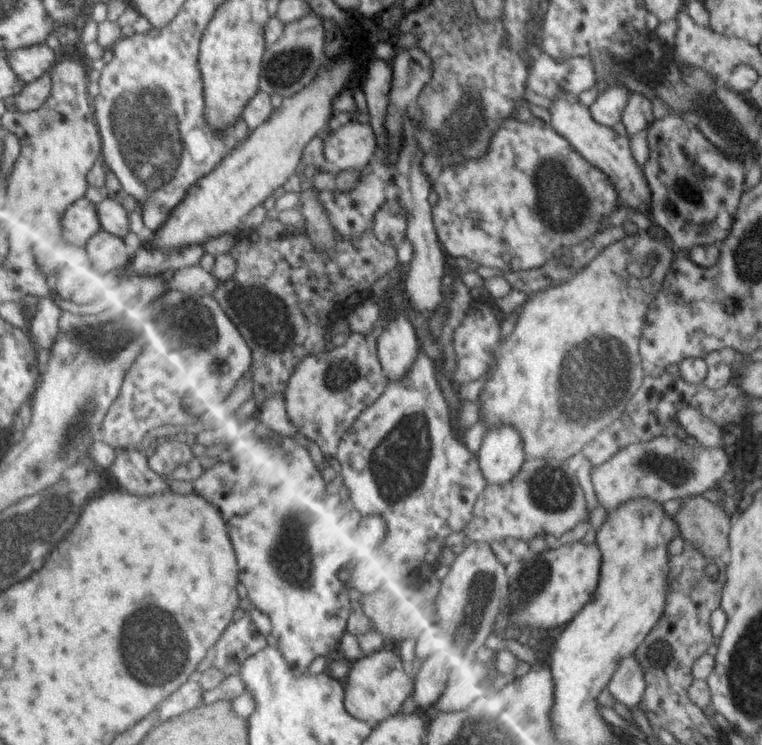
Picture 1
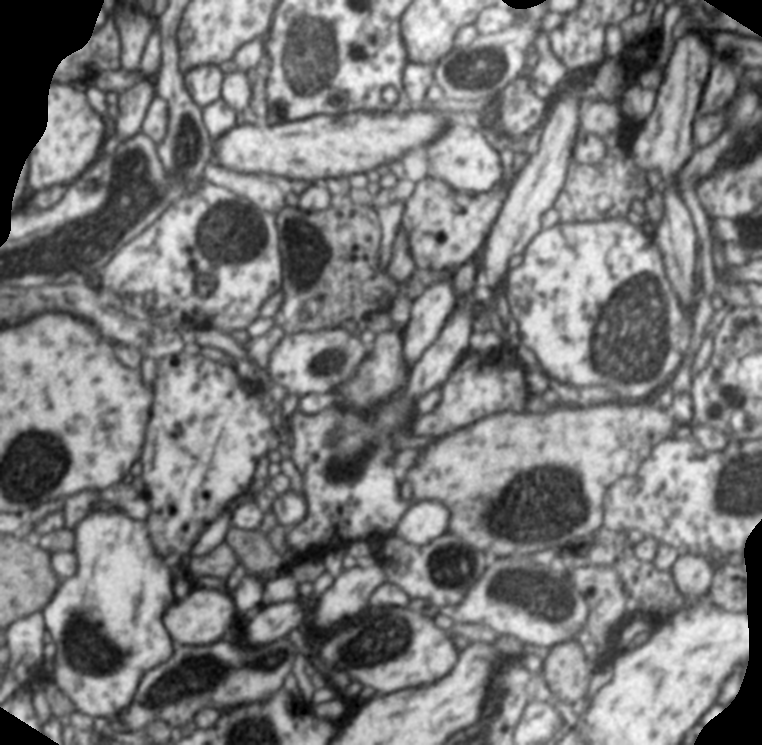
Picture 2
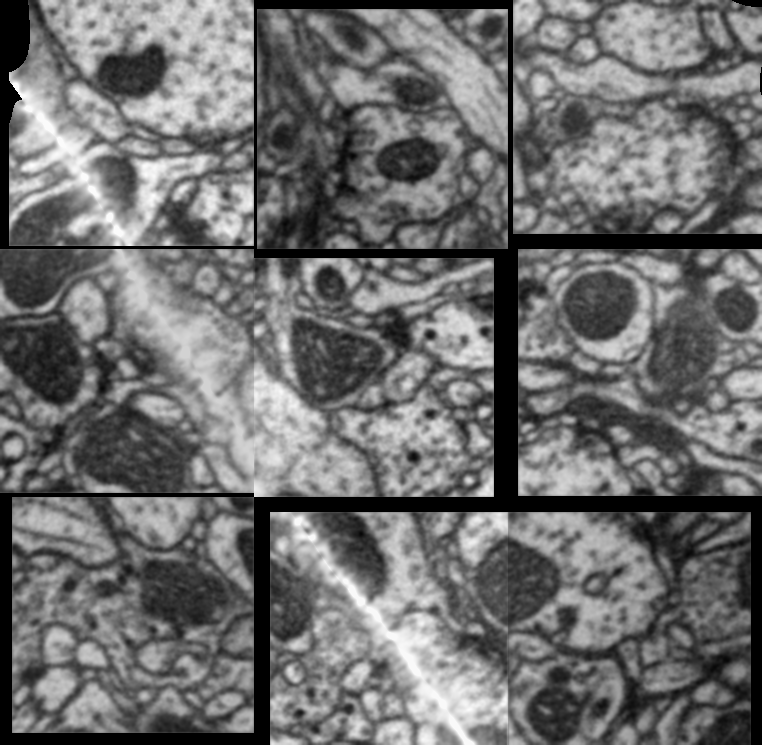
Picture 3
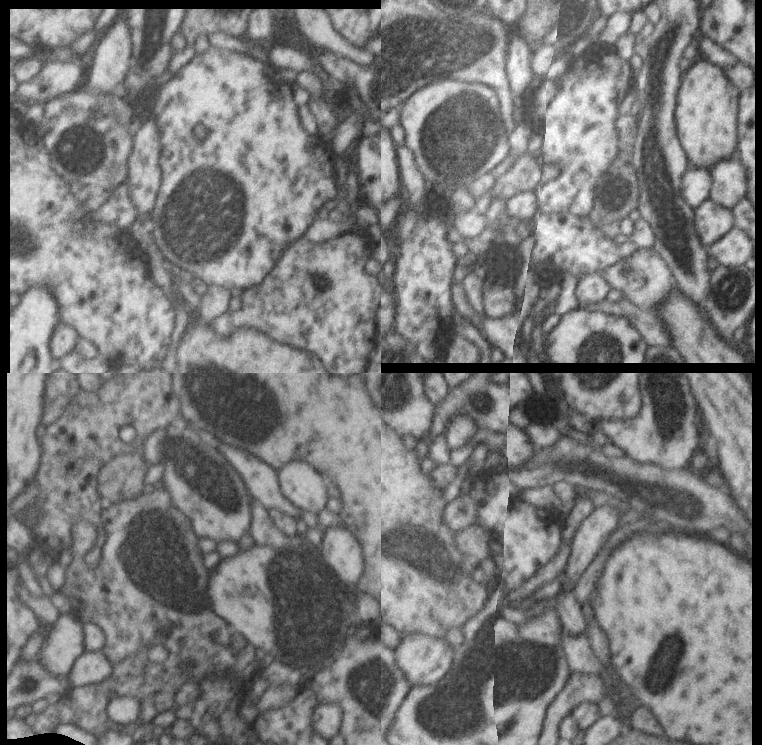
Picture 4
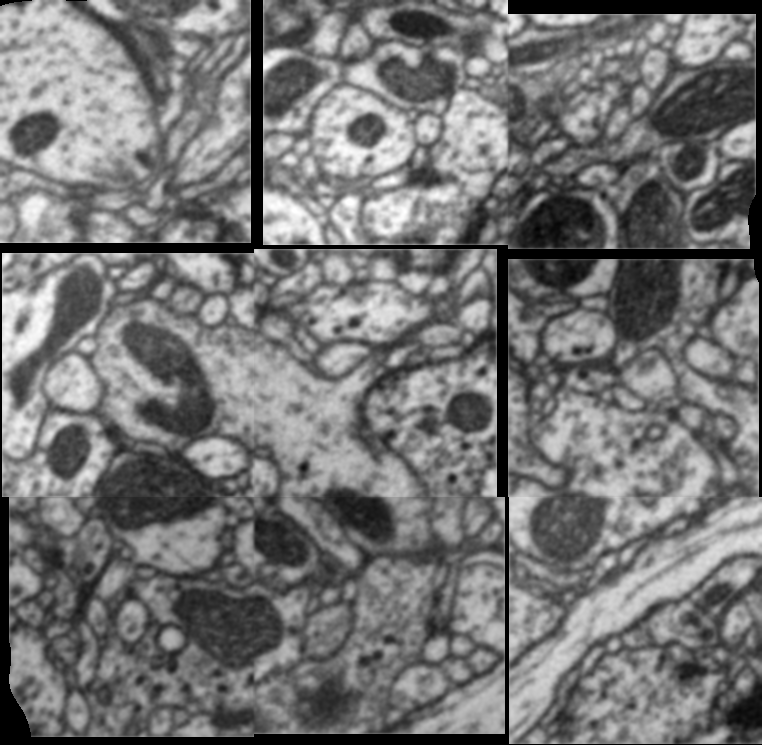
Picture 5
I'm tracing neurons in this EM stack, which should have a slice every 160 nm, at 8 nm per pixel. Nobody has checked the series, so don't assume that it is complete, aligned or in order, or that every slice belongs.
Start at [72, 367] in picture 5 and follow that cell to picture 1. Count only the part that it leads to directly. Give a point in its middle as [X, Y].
[377, 686]

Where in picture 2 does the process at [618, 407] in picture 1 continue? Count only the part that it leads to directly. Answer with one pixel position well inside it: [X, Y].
[520, 483]

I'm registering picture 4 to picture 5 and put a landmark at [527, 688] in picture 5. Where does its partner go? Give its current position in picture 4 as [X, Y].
[49, 295]

